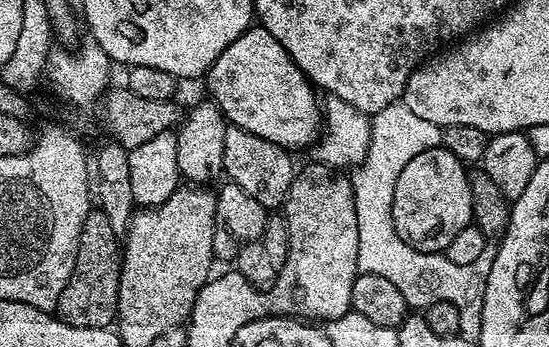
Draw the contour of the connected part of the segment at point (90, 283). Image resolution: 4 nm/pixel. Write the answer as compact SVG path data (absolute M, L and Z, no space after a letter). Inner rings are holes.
M91 209L80 229L74 268L64 285L64 293L60 293L58 318L73 327L110 327L118 317L121 272L120 236L112 233L112 225L102 211Z

